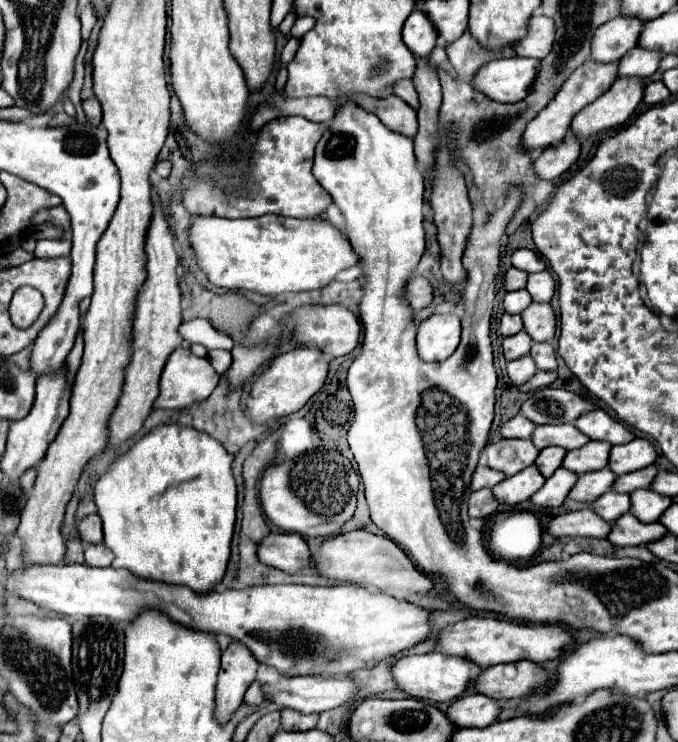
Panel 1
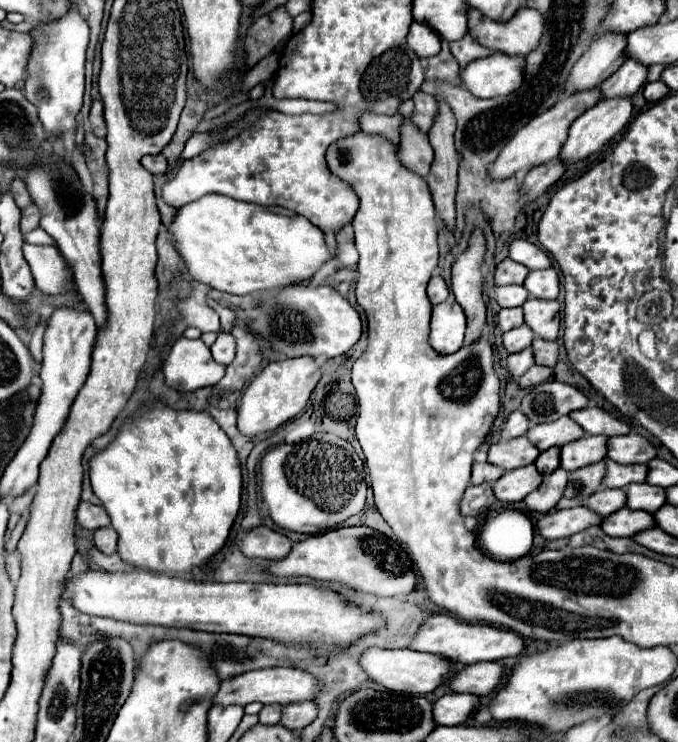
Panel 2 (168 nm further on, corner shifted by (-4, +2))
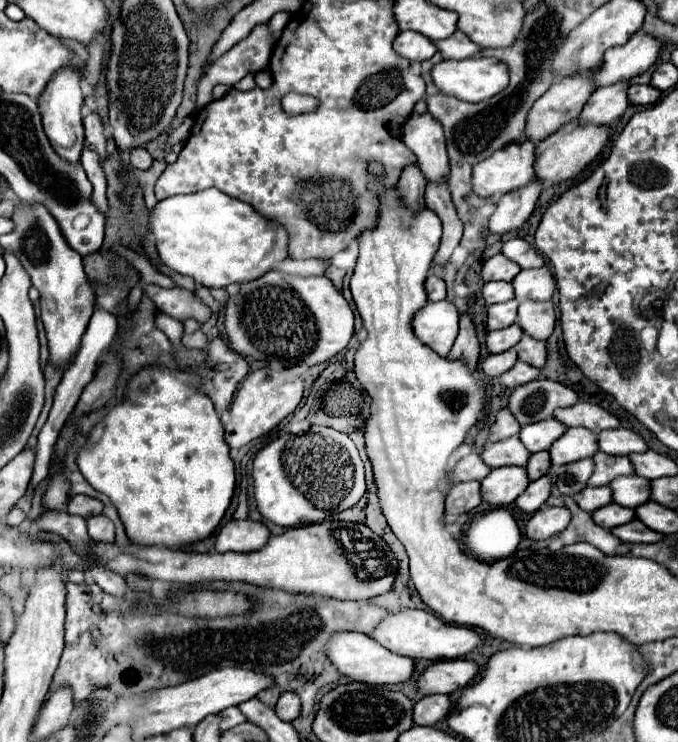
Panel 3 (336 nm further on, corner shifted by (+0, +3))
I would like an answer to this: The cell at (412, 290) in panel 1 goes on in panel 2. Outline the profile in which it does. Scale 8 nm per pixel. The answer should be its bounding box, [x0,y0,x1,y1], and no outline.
[427,277,449,305]

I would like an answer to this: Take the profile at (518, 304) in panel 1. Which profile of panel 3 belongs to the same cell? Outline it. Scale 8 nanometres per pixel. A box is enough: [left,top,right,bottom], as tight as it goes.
[483,282,515,304]

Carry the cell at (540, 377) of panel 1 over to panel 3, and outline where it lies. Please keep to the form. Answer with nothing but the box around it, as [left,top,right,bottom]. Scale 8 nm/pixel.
[499,362,541,388]

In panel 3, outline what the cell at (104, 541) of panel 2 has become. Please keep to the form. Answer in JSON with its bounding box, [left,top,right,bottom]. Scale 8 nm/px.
[87,516,115,544]

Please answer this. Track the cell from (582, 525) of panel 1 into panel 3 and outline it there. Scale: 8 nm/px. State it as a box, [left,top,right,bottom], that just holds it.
[525,506,571,540]

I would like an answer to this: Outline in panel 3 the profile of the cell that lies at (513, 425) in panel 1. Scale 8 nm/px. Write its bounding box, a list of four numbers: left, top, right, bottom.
[489,408,521,442]

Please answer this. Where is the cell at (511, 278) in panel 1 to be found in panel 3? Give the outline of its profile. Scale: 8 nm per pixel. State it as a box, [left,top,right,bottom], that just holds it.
[481,254,521,282]

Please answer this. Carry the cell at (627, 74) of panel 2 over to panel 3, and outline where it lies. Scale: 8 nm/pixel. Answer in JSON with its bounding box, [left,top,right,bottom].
[579,80,629,124]

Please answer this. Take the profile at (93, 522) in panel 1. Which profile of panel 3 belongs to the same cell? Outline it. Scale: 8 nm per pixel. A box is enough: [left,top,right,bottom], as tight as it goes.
[67,496,103,518]

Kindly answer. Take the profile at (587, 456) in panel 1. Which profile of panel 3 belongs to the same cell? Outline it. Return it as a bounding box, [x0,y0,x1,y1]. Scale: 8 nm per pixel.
[551,428,597,464]

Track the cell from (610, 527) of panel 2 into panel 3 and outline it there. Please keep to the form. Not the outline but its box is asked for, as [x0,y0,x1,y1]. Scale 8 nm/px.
[593,502,635,530]

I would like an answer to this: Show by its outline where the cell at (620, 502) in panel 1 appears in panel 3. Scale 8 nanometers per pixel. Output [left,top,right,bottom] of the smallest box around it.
[573,486,613,512]

